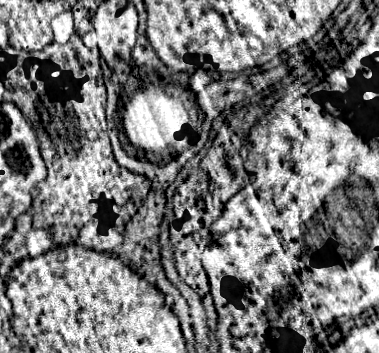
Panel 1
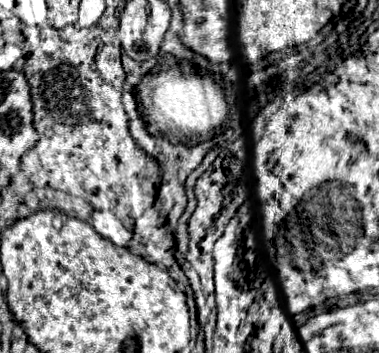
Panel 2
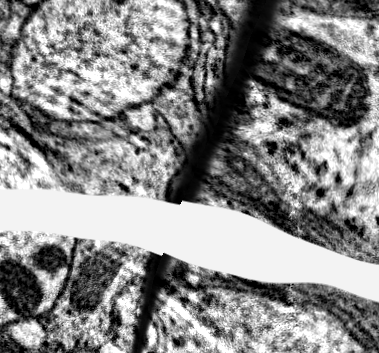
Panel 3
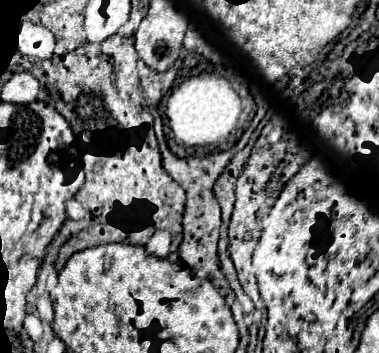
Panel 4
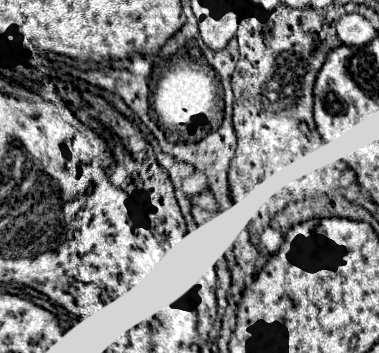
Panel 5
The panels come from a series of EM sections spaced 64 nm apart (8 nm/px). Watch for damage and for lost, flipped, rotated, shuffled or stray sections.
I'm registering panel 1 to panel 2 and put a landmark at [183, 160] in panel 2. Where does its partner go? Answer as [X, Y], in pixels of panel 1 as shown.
[165, 175]

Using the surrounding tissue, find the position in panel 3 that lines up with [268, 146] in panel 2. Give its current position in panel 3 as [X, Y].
[271, 154]

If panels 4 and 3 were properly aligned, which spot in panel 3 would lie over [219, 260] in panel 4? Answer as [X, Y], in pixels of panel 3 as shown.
[195, 88]

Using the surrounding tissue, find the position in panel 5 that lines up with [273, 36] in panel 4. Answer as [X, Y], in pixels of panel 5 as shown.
[44, 11]

